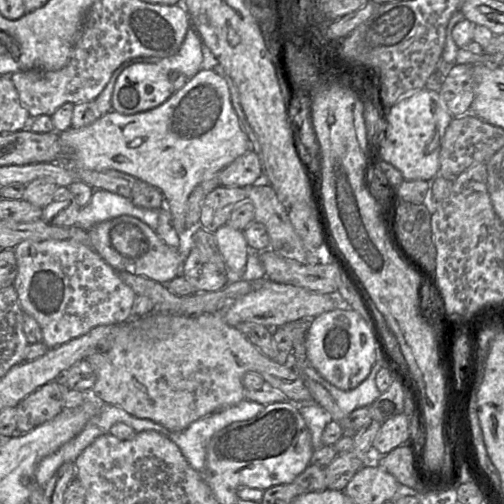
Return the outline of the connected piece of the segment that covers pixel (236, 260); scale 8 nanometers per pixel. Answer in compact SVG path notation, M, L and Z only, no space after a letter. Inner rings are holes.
M225 224L219 227L214 232L214 237L216 239L218 250L226 265L226 275L228 277L228 281L236 282L241 280L241 276L243 274L247 262L249 249L254 250L248 246L243 231L235 229L228 224Z

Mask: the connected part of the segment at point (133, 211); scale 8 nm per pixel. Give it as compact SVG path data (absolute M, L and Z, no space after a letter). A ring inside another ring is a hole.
M94 189L89 203L82 207L76 226L88 231L95 225L120 216L132 216L152 230L158 225L159 209L135 206L130 198L103 189Z

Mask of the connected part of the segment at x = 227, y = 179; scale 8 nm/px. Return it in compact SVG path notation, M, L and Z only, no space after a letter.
M250 150L218 173L219 186L252 186L262 173L260 158L254 151Z

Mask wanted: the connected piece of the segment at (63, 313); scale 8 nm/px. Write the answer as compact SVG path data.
M26 240L13 250L17 262L14 287L19 305L38 322L42 342L49 349L96 326L122 324L132 317L135 292L92 247L69 240Z

